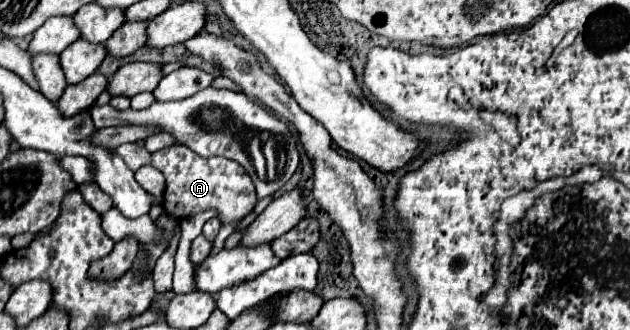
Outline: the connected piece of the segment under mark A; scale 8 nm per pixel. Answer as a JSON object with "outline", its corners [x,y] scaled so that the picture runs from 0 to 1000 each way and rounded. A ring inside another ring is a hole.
{"outline":[[[273,436],[241,467],[241,503],[263,533],[257,624],[260,624],[260,648],[267,648],[276,667],[289,673],[317,642],[343,636],[346,667],[352,679],[368,679],[394,655],[410,612],[400,539],[371,485],[349,479],[349,473],[321,479],[289,436]]]}

